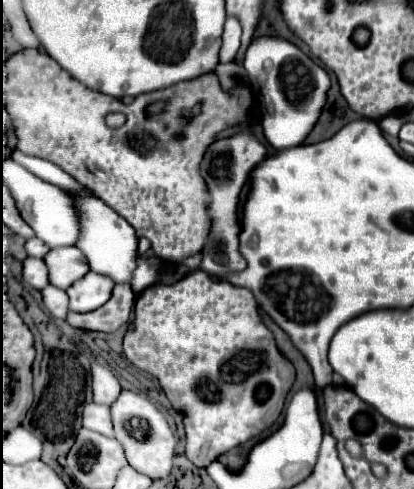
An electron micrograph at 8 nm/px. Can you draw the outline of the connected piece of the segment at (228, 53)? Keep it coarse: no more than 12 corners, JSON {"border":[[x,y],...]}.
{"border":[[229,16],[221,62],[233,62],[241,44],[241,22]]}

